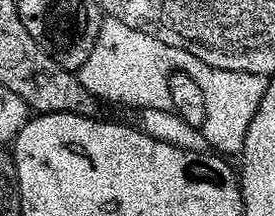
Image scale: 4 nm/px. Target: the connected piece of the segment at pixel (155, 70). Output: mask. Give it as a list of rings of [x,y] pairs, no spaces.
[[[105,17],[100,23],[98,40],[94,40],[94,49],[90,51],[90,56],[86,56],[86,64],[80,66],[78,77],[82,88],[86,88],[86,92],[90,92],[101,103],[121,102],[124,106],[136,106],[137,111],[146,108],[171,110],[168,77],[185,68],[192,68],[188,66],[195,67],[196,65],[196,57],[190,52],[162,44],[162,40],[154,36],[146,36],[146,32],[138,32],[138,28],[130,28],[127,24],[122,24],[122,20]]]

